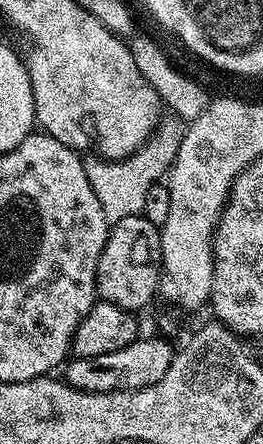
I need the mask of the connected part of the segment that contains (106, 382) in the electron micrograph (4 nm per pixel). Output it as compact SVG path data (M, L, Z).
M138 336L137 340L127 343L127 347L119 347L119 351L107 351L103 355L74 356L64 366L64 369L66 368L63 373L64 380L74 385L76 389L82 389L88 393L110 393L111 391L151 387L151 383L159 383L159 379L167 375L167 367L171 367L175 352L174 346L169 346L164 336L156 336Z

